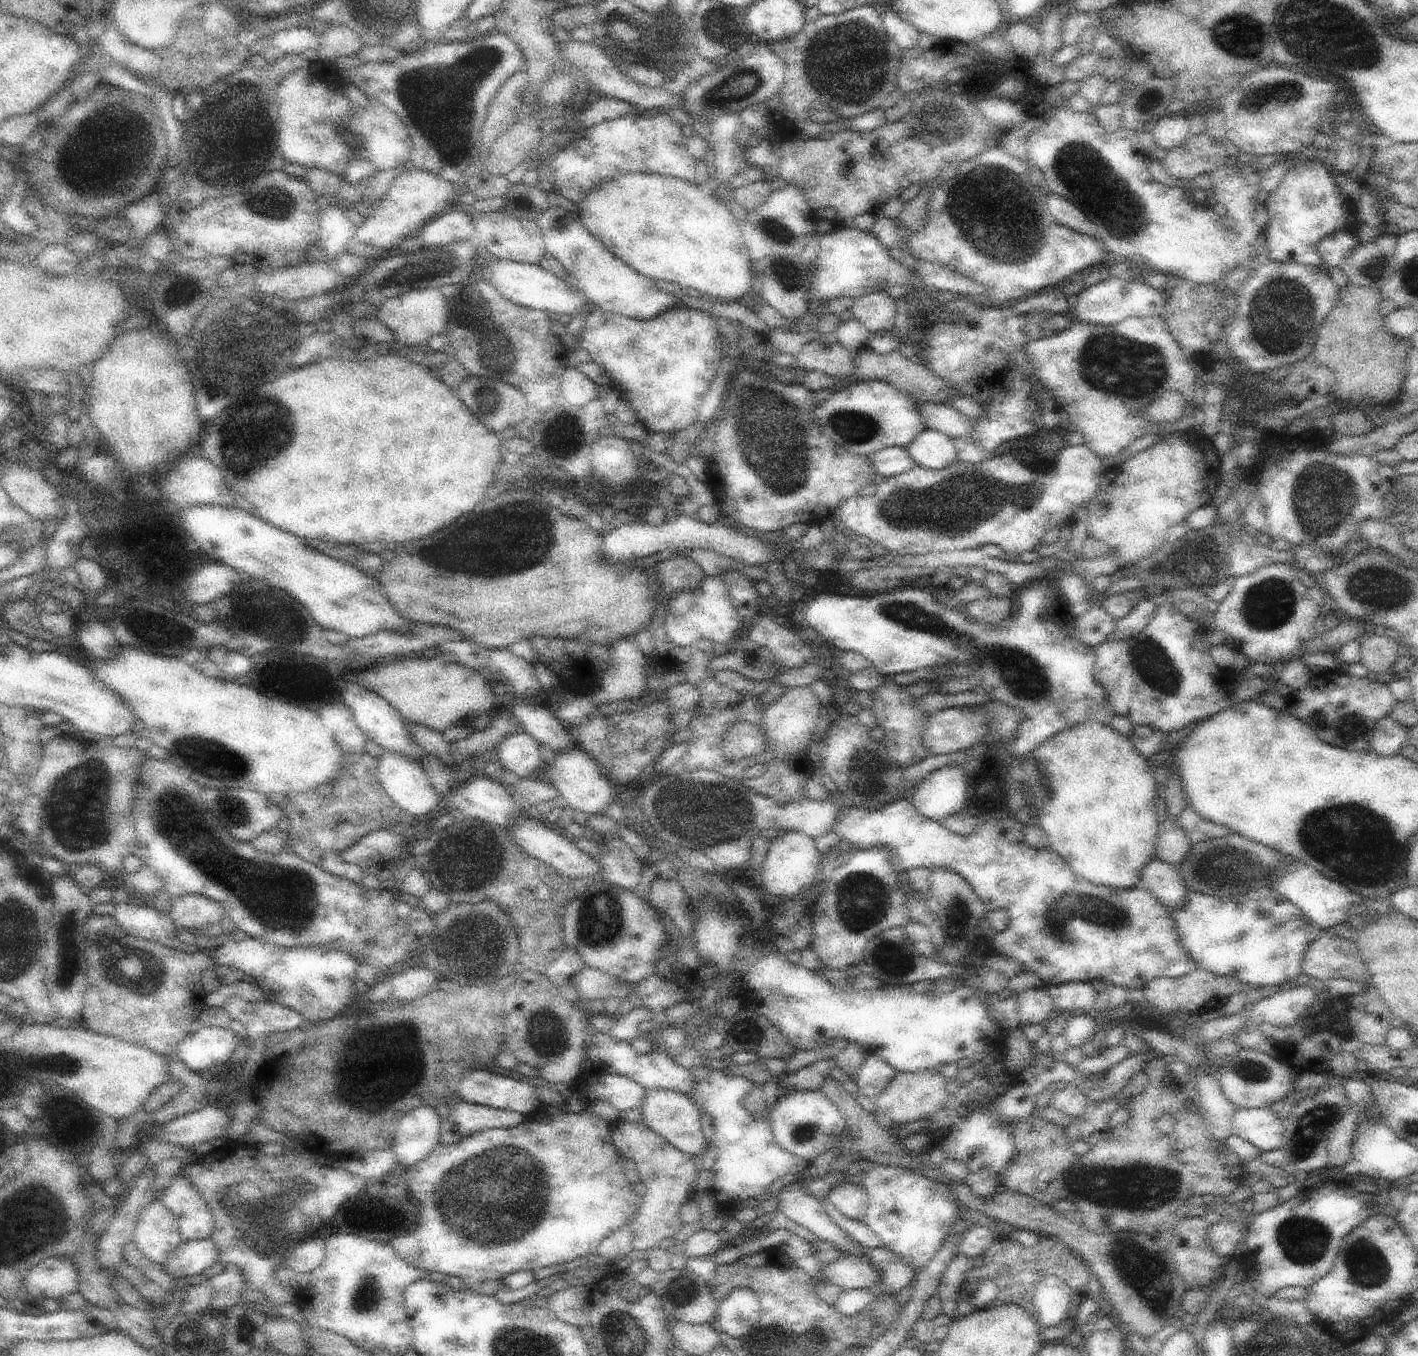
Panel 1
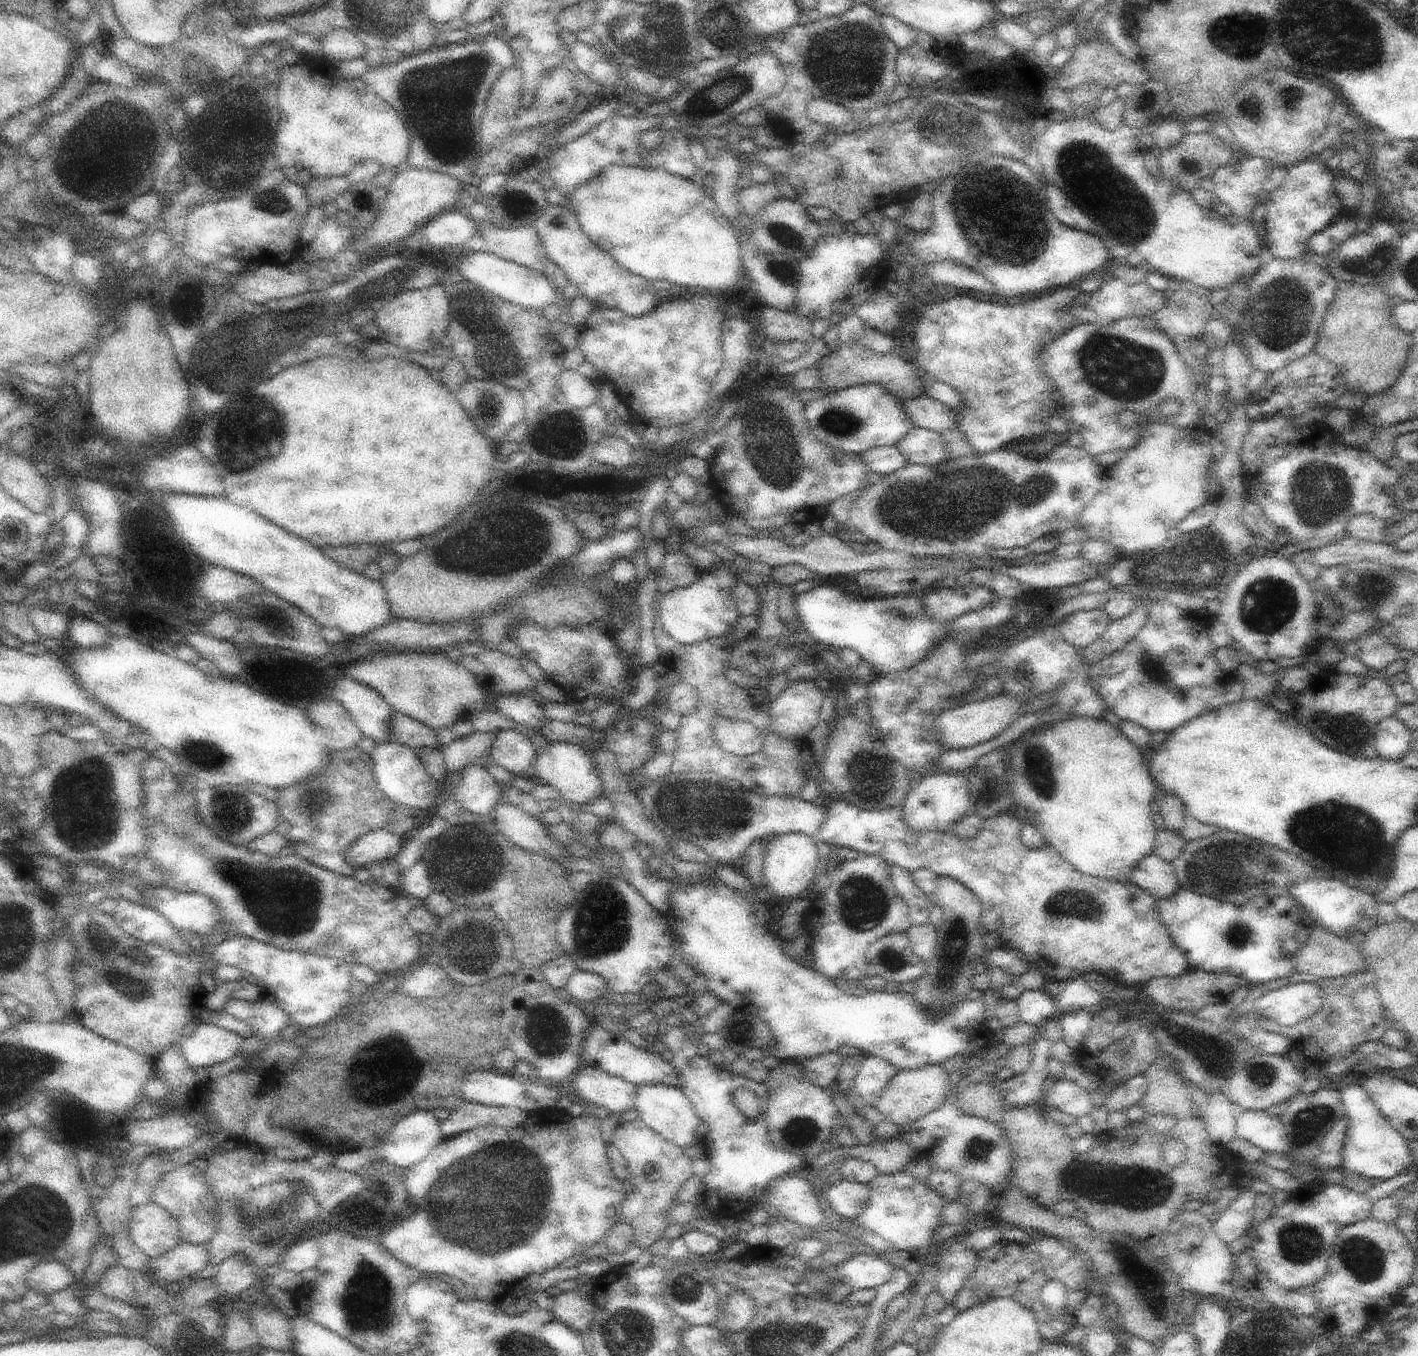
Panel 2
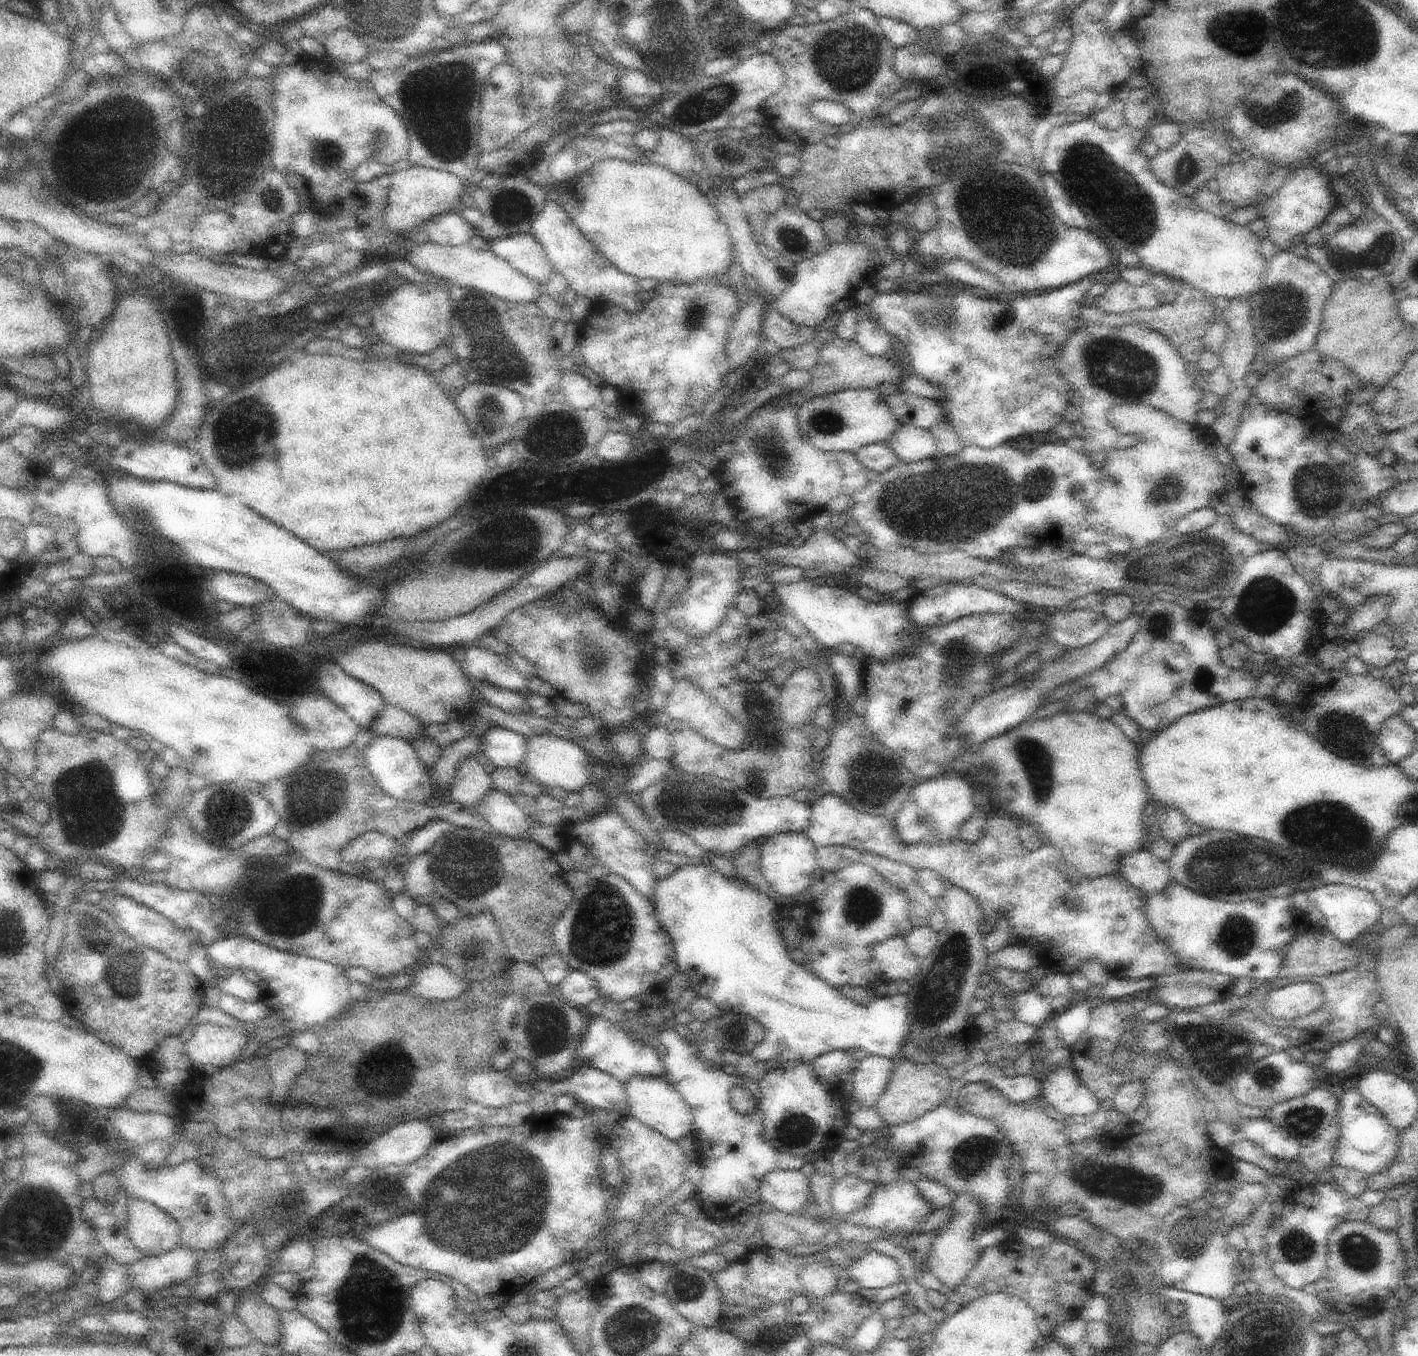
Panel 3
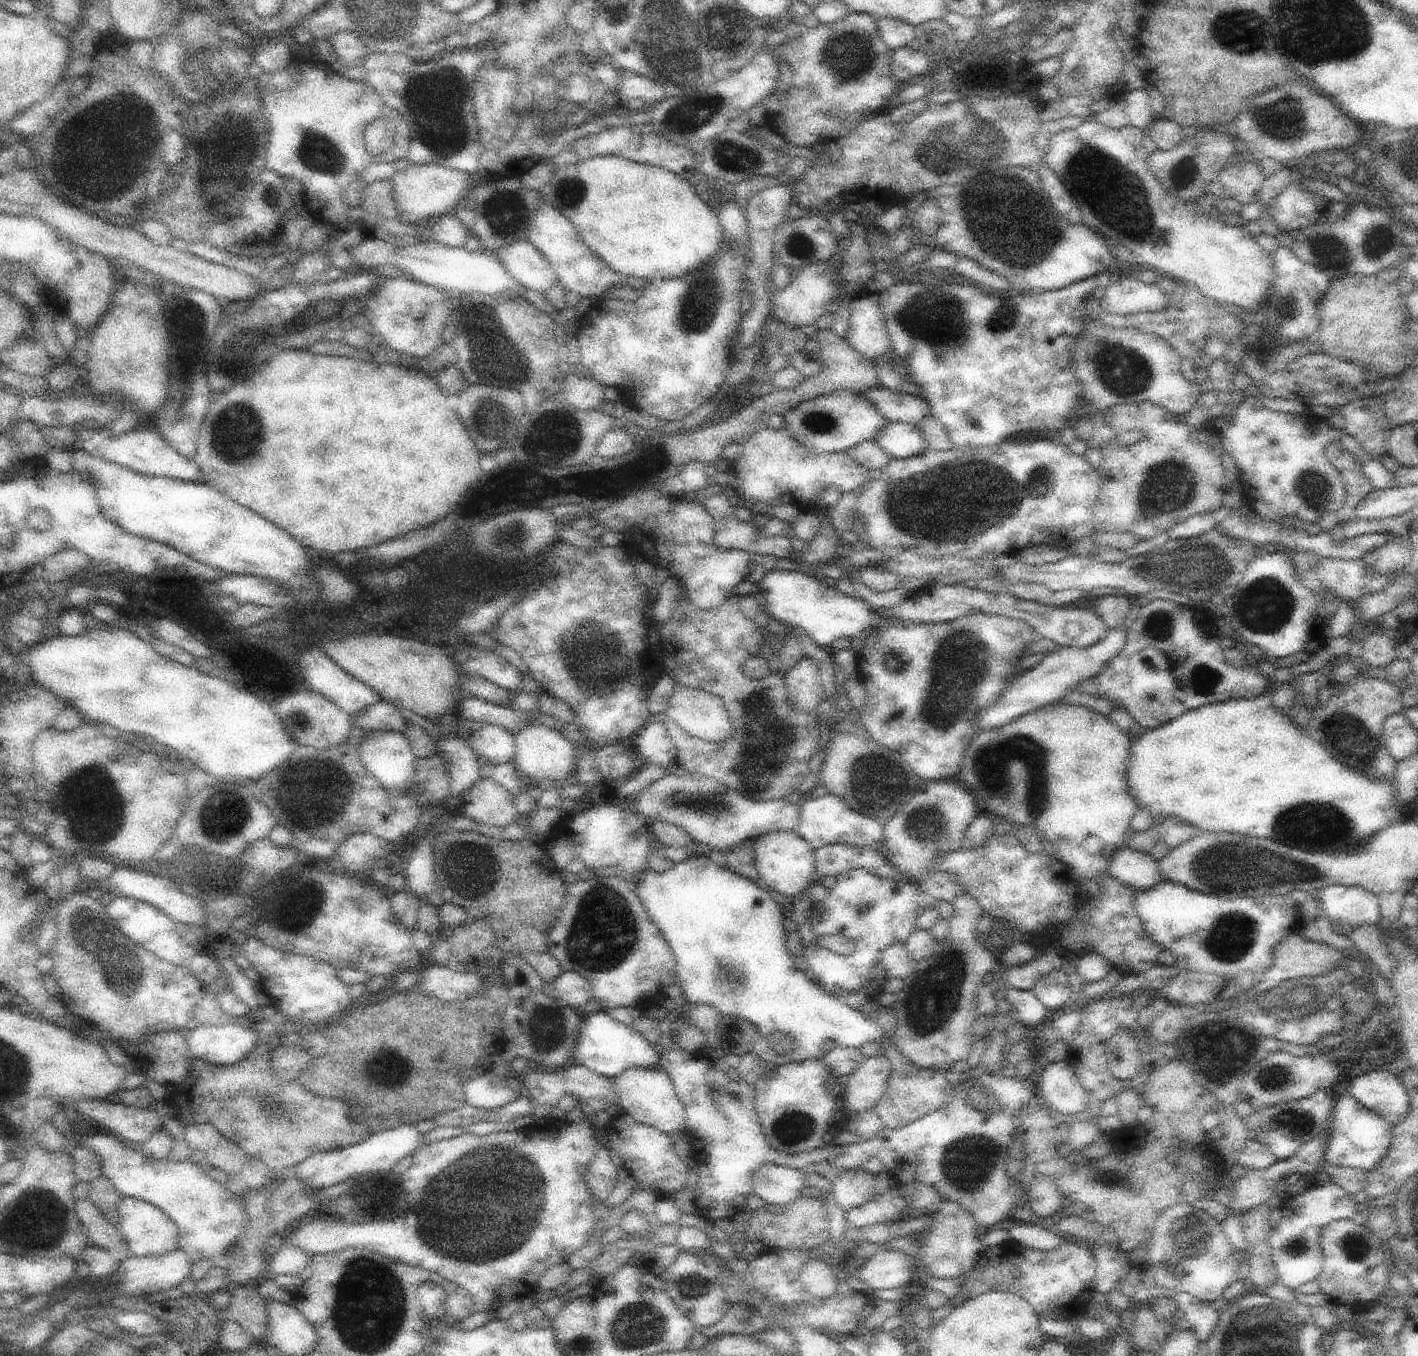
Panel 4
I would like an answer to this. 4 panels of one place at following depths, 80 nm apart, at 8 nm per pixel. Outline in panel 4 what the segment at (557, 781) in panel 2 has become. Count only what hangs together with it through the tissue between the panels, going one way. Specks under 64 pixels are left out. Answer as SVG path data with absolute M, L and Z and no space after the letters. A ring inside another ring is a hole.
M536 719L523 724L517 731L512 731L516 745L513 763L517 766L521 774L525 774L532 780L550 779L562 780L566 776L573 775L577 769L576 745L565 739L556 729L548 727L546 724Z

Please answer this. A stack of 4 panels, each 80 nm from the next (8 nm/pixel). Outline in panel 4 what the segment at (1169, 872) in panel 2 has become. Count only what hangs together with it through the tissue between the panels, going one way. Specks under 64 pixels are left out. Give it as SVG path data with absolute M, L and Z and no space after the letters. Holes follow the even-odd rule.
M1128 845L1114 852L1107 873L1135 891L1148 890L1163 880L1152 855L1133 850Z

